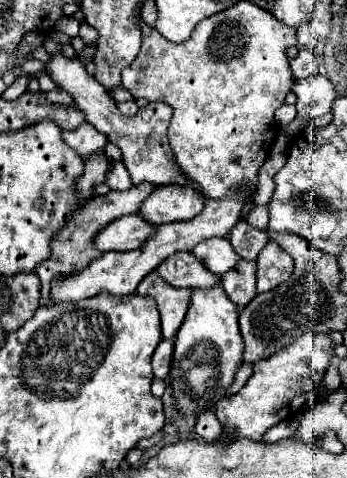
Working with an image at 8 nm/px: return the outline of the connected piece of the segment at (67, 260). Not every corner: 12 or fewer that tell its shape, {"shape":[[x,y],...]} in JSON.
{"shape":[[151,184],[111,190],[83,206],[51,240],[35,274],[39,306],[51,304],[51,282],[91,264],[91,240],[109,220],[139,212]]}

